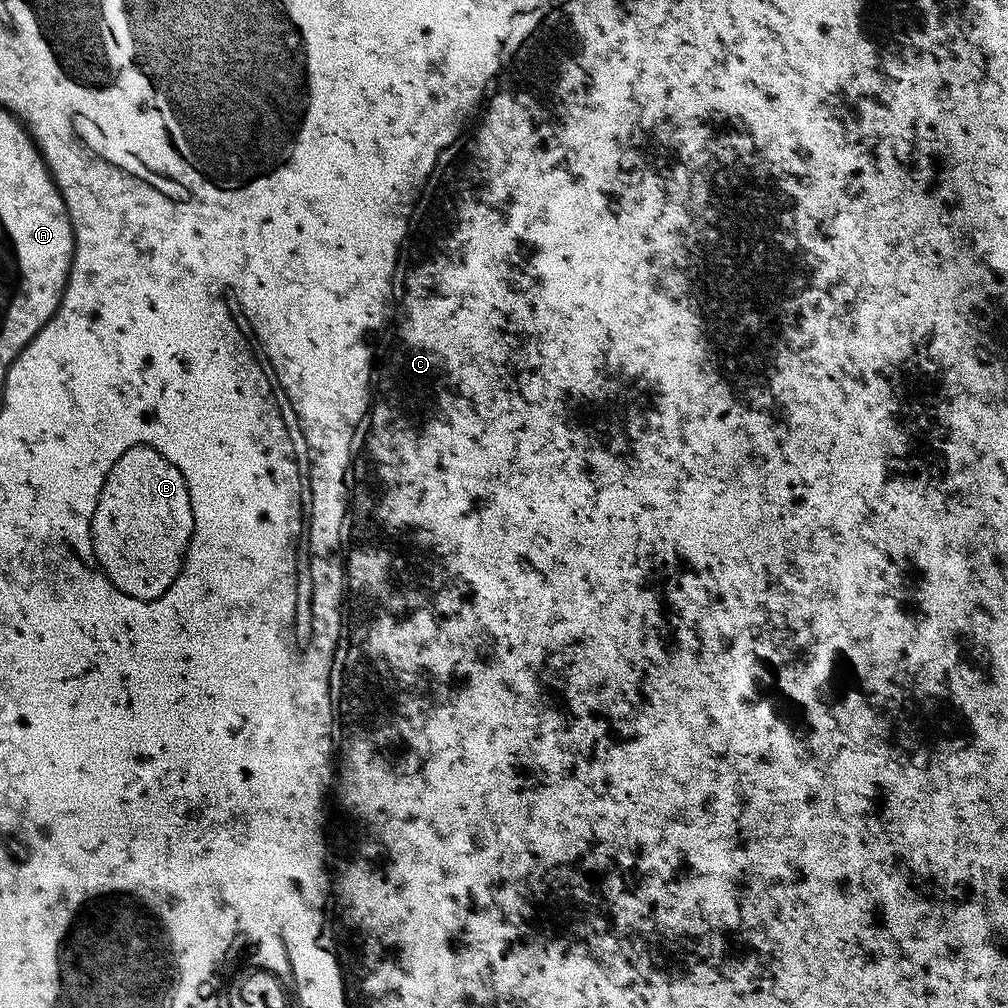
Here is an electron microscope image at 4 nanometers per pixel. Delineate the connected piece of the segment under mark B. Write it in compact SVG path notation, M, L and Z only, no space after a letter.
M136 440L136 444L128 444L112 464L108 464L108 472L104 472L104 480L100 480L100 488L96 488L96 504L92 504L92 516L88 516L88 552L92 552L92 565L96 572L104 576L106 582L116 587L120 596L128 596L128 600L136 600L136 604L160 604L172 588L176 588L176 580L184 576L184 568L188 568L188 556L192 556L192 544L196 544L196 504L192 504L192 484L188 484L188 476L184 476L184 468L164 452L164 448L156 448L156 444L148 444L148 440Z

